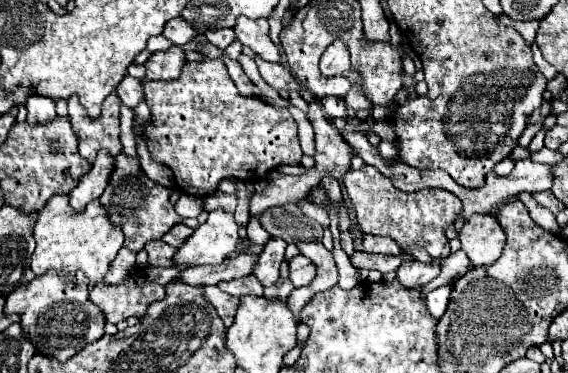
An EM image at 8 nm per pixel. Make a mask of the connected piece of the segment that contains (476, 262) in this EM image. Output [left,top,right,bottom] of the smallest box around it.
[458,214,506,268]

